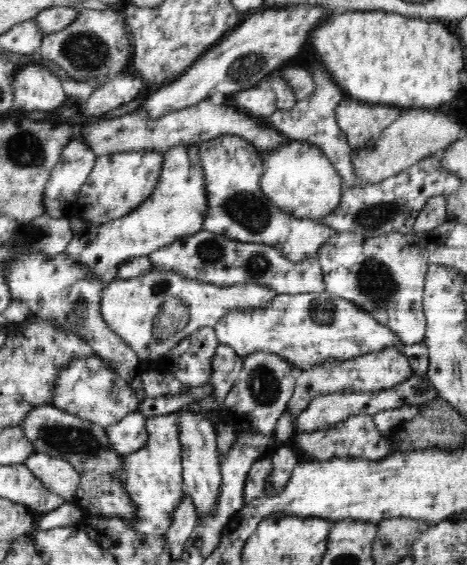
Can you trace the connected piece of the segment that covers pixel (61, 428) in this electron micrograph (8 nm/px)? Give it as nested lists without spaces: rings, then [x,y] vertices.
[[[40,405],[28,412],[19,424],[32,443],[35,452],[67,460],[80,473],[76,501],[91,515],[118,517],[126,522],[135,521],[135,506],[129,494],[123,489],[123,482],[115,478],[115,472],[122,466],[124,455],[111,449],[105,428],[55,408],[54,405]]]

